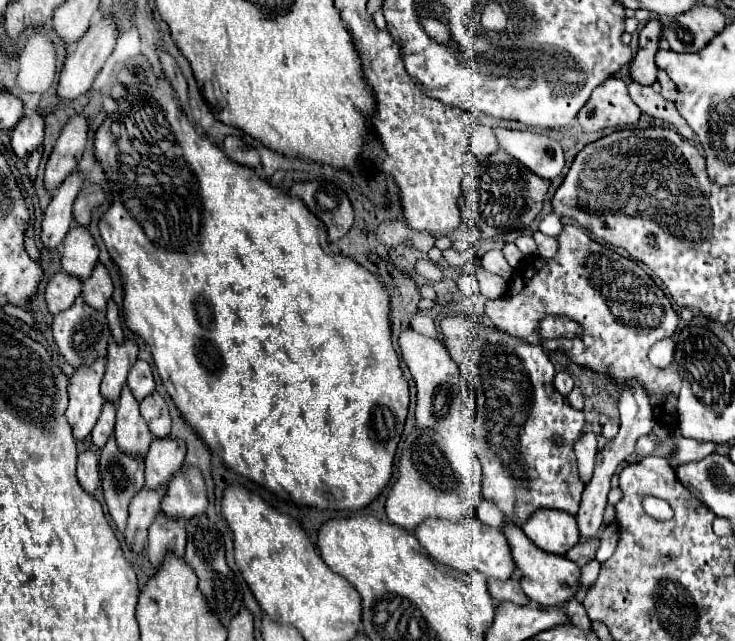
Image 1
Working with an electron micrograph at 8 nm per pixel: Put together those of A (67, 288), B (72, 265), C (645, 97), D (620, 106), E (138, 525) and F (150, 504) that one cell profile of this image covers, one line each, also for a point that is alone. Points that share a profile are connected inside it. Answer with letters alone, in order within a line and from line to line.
A
B
C
D
E F

